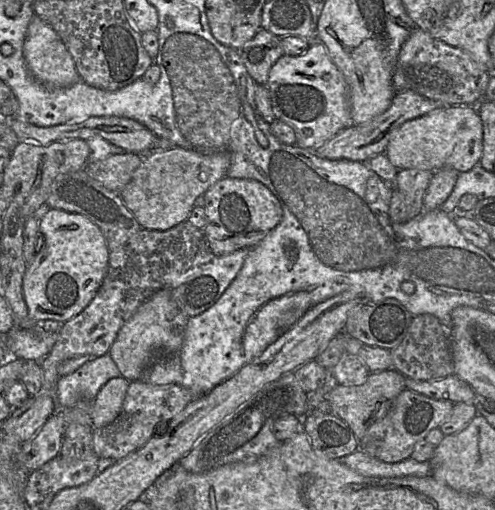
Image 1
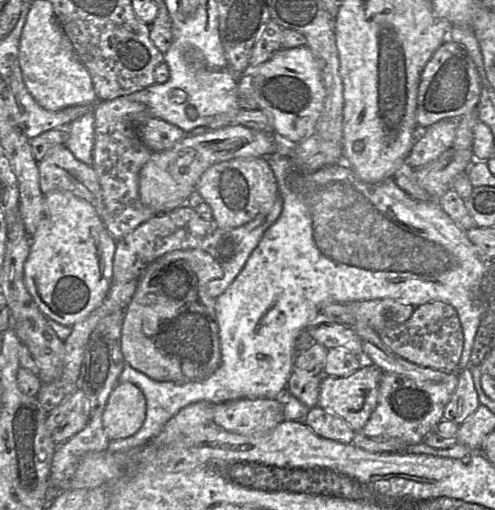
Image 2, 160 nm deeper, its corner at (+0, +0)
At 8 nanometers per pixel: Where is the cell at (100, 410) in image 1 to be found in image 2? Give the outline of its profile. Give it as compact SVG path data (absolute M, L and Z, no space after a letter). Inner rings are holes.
M123 381L111 391L102 420L109 440L119 440L135 434L146 417L146 399L135 384Z

